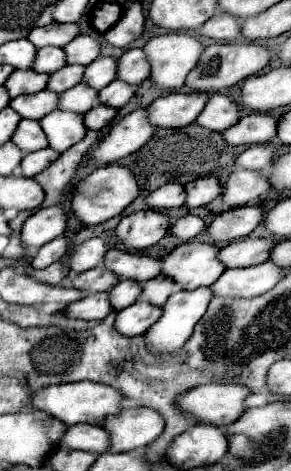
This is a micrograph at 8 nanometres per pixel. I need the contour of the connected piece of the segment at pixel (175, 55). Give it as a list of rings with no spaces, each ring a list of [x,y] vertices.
[[[176,32],[152,38],[142,50],[150,64],[152,84],[160,90],[174,90],[184,84],[204,48],[194,36]]]

